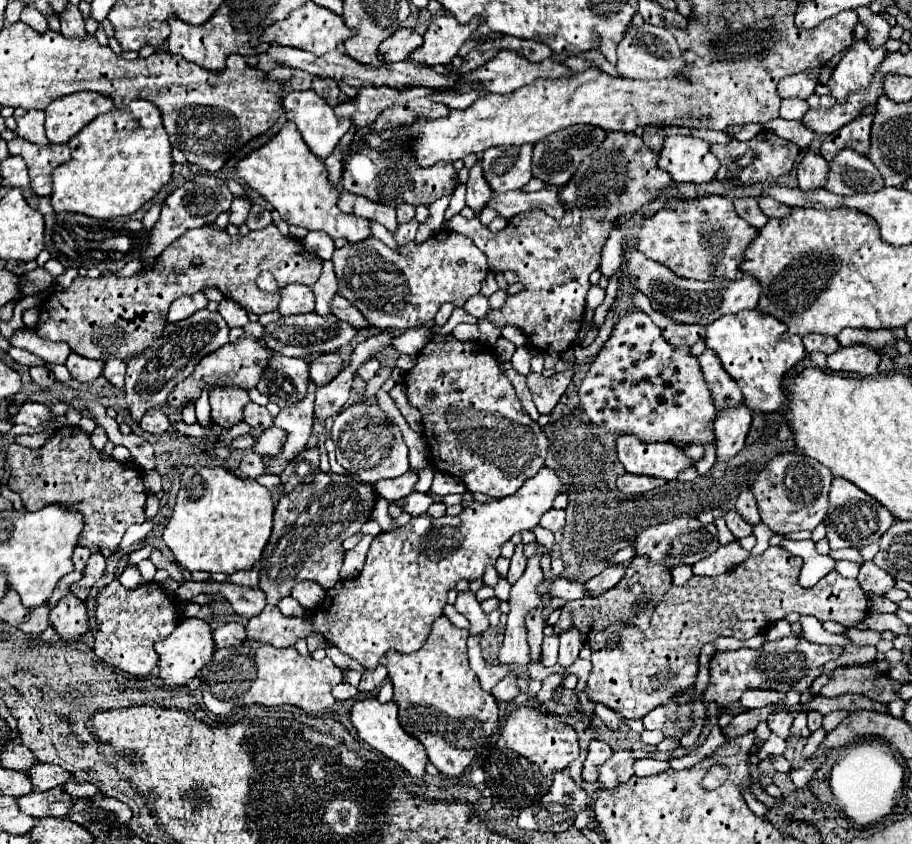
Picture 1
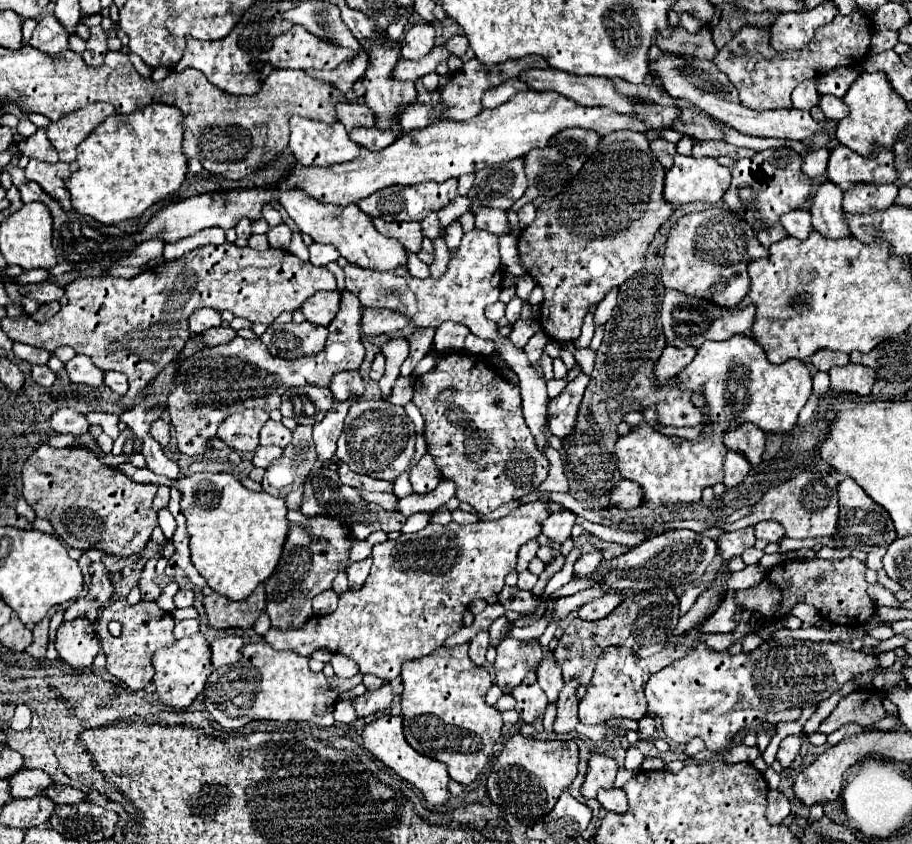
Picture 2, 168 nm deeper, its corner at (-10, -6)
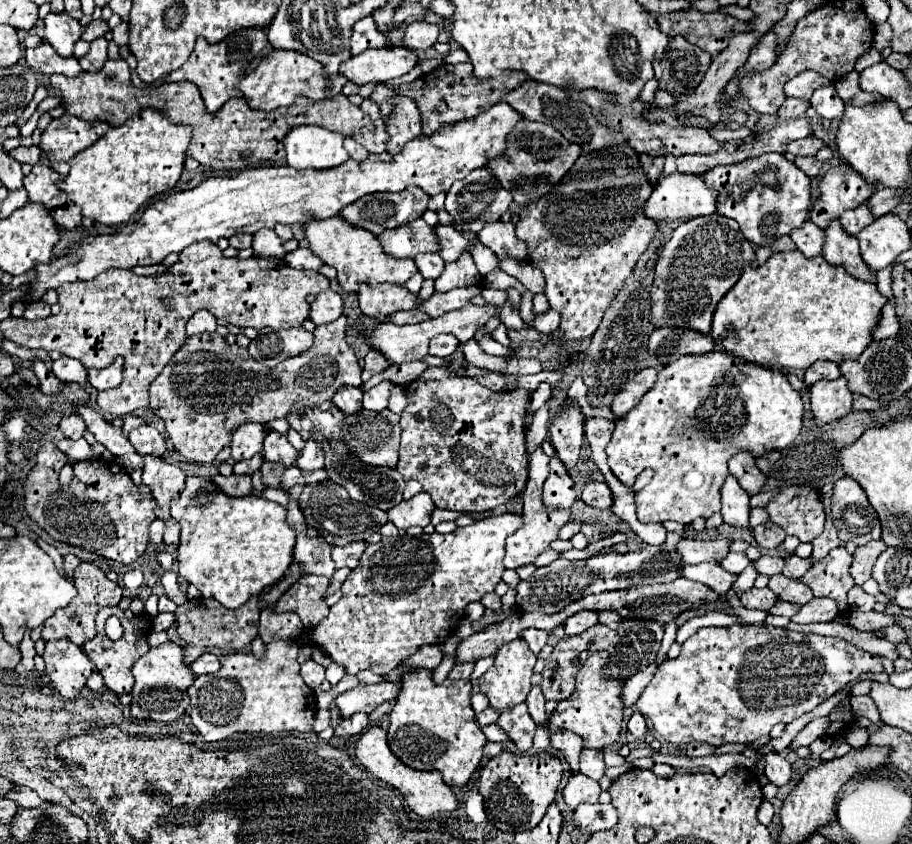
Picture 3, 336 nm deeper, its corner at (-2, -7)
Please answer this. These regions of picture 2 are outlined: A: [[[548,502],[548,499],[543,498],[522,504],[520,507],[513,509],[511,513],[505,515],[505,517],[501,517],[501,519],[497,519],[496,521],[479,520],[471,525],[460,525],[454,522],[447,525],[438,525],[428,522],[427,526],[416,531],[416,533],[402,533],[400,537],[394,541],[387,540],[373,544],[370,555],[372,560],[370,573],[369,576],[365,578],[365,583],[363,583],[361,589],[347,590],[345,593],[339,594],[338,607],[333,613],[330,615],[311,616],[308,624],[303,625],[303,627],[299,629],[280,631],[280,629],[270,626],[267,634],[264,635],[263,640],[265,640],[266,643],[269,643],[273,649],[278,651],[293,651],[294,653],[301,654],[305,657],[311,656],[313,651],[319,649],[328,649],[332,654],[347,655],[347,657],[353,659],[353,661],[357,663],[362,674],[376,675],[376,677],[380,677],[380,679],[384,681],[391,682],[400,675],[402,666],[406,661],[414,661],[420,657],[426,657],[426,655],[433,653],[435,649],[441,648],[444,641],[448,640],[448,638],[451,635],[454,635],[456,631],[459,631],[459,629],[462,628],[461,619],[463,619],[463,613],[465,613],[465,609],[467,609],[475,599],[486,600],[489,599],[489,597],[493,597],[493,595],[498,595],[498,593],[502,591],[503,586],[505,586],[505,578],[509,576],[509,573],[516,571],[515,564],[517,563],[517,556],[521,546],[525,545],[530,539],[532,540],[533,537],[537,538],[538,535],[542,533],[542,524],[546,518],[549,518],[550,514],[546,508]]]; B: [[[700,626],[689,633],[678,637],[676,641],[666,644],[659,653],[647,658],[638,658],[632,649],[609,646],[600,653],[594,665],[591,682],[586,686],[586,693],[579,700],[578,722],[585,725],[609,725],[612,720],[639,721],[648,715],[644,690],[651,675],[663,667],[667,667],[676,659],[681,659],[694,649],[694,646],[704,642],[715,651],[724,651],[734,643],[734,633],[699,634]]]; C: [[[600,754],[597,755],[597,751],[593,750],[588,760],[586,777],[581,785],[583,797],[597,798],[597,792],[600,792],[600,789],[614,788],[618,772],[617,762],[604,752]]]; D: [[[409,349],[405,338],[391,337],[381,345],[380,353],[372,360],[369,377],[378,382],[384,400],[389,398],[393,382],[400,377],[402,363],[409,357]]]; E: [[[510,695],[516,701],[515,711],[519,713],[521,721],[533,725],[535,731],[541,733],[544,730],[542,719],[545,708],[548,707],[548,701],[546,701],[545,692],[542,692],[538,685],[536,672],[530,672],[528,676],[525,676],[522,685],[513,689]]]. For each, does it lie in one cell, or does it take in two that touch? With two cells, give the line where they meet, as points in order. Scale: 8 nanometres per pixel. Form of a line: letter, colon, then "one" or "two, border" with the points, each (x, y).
A: one
B: one
C: one
D: two, border (380, 351), (385, 359), (385, 369), (378, 382)
E: one

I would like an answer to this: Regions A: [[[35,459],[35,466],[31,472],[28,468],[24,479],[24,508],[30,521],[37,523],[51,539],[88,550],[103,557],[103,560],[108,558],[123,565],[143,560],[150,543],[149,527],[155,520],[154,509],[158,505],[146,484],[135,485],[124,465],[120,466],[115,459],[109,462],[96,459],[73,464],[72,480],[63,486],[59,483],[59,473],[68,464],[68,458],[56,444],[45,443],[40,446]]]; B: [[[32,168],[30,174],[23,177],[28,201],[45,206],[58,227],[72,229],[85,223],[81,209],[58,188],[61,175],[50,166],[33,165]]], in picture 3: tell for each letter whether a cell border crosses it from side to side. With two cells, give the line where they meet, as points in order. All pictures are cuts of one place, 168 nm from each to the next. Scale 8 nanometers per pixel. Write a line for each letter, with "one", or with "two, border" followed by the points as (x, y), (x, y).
A: one
B: one

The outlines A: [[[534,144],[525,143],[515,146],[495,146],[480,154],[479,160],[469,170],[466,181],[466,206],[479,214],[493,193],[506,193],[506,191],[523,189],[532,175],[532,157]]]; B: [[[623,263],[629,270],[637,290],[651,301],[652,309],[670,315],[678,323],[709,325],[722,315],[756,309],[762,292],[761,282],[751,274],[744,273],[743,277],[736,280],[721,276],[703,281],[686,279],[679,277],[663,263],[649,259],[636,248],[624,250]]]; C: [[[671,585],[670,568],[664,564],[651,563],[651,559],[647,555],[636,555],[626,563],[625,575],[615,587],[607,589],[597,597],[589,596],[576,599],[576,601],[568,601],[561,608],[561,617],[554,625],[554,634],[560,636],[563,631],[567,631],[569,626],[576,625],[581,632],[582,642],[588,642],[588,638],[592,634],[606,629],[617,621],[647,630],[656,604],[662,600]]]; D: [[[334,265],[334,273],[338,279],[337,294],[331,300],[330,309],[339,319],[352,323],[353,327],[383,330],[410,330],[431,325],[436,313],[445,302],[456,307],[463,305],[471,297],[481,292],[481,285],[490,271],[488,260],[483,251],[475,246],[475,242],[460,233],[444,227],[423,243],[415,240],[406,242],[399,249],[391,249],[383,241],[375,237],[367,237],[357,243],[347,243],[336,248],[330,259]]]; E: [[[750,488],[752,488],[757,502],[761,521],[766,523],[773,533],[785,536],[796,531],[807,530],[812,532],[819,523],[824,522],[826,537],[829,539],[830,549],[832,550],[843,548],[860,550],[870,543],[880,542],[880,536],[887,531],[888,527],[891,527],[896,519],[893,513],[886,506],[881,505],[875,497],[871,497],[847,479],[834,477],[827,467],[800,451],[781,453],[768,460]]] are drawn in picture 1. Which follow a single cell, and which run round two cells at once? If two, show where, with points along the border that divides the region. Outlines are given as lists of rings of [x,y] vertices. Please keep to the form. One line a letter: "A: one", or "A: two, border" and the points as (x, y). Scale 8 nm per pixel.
A: two, border (479, 159), (483, 178), (494, 192)
B: one
C: one
D: two, border (337, 294), (343, 296), (359, 311), (368, 326)
E: two, border (834, 477), (830, 482), (827, 496), (828, 506), (824, 521)

